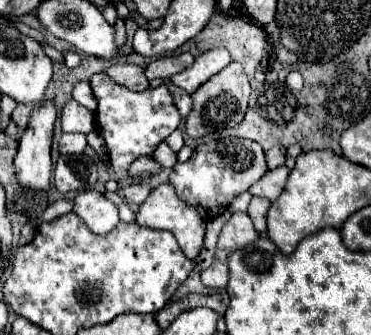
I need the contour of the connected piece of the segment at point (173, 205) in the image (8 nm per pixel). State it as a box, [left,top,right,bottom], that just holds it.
[136,183,206,259]

